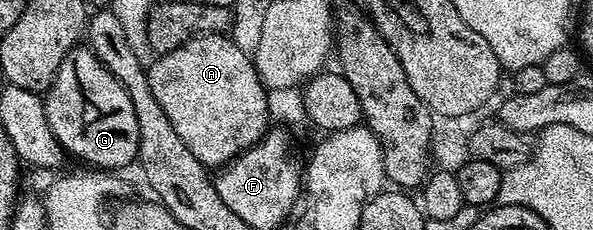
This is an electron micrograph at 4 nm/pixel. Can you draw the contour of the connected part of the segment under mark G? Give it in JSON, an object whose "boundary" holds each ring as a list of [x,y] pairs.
{"boundary":[[[78,44],[62,60],[55,80],[46,91],[44,98],[44,116],[47,118],[54,136],[65,155],[81,158],[89,162],[89,167],[99,168],[104,172],[120,172],[123,166],[137,161],[138,148],[138,116],[134,116],[134,104],[130,96],[126,96],[126,88],[104,67],[102,60],[87,45]]]}

